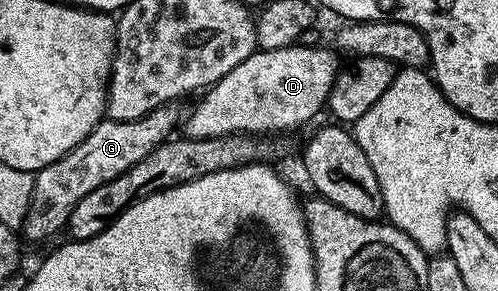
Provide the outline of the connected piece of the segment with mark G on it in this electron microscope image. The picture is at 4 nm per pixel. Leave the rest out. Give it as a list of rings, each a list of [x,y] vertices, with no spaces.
[[[176,104],[159,106],[138,120],[99,122],[82,144],[66,152],[66,156],[54,160],[54,164],[35,171],[34,196],[22,227],[23,237],[32,242],[44,242],[59,230],[61,233],[67,227],[70,212],[74,212],[74,204],[78,204],[82,196],[94,192],[94,188],[102,188],[102,184],[110,184],[114,176],[122,176],[122,172],[134,168],[138,160],[146,160],[154,148],[177,133],[182,122],[178,107]]]

